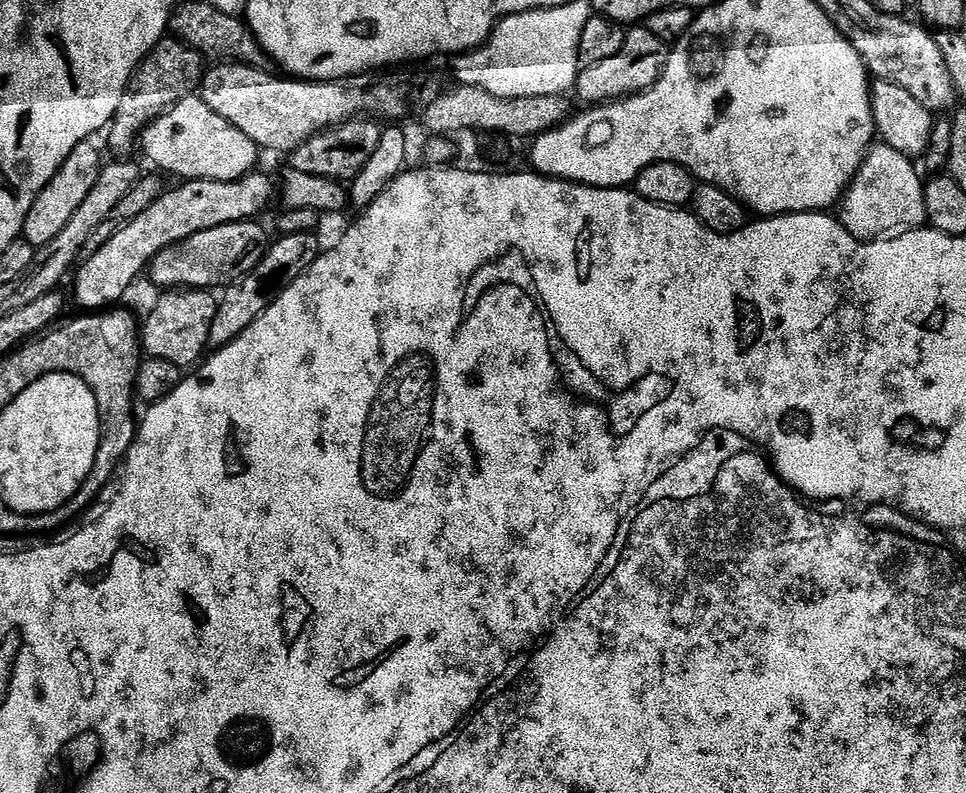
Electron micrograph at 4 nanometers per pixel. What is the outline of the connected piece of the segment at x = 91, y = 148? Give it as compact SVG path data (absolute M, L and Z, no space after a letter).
M85 142L74 146L74 150L70 150L70 158L62 162L58 174L54 174L54 178L46 182L42 194L34 198L34 206L30 206L30 214L26 214L22 238L36 249L46 246L46 242L54 242L54 238L58 238L58 234L66 230L66 225L70 223L70 218L74 218L78 206L82 206L84 199L89 196L94 182L98 182L102 159L100 160L100 152L94 145L95 143Z

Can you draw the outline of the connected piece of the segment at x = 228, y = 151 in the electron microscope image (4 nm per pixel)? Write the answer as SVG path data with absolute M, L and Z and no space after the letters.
M196 94L182 98L165 116L149 124L142 137L143 144L145 154L161 168L161 173L180 176L176 178L181 181L237 180L257 167L255 142L246 138L238 126L226 122L222 114L214 114Z

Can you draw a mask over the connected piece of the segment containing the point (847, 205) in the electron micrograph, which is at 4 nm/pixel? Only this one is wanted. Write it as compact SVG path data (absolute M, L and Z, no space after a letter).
M885 143L873 147L864 157L862 166L853 176L852 183L848 185L848 190L844 193L842 203L838 208L840 223L855 240L867 242L884 238L889 234L899 233L901 230L921 227L927 221L926 198L924 197L925 181L920 180L920 176L922 177L921 169L917 165L916 169L912 164L915 163L909 157L898 154L898 150L894 150L889 144Z

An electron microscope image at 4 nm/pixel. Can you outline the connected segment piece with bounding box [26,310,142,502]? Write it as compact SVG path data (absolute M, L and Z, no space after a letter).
M101 310L95 314L80 314L82 316L77 320L65 319L26 344L28 348L36 348L37 378L65 372L82 378L82 382L94 390L100 411L100 435L104 438L104 444L108 444L108 428L116 428L116 432L120 432L120 444L112 444L116 452L104 452L104 448L98 446L96 457L102 460L102 464L92 467L86 482L82 482L78 490L80 497L92 502L98 500L100 492L111 481L108 472L114 475L115 468L127 457L138 431L138 412L136 416L132 400L137 399L136 375L142 359L142 332L135 315L127 310L116 311Z

